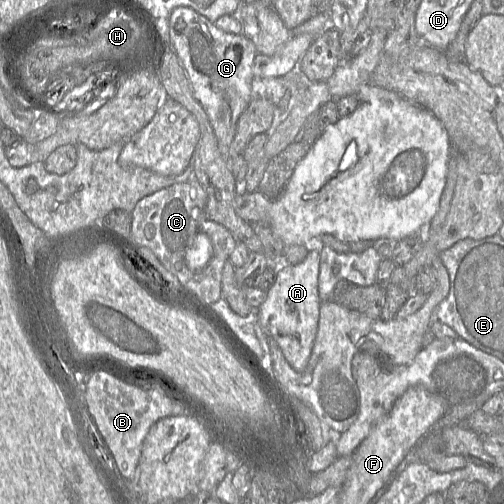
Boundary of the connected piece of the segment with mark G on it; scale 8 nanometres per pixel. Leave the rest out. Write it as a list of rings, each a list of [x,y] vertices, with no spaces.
[[[176,7],[169,18],[173,50],[184,66],[195,98],[205,109],[213,127],[219,151],[235,177],[236,195],[244,191],[248,163],[243,156],[232,159],[230,147],[241,114],[252,100],[253,64],[257,55],[254,43],[243,33],[232,34],[219,29],[205,16],[190,7]]]

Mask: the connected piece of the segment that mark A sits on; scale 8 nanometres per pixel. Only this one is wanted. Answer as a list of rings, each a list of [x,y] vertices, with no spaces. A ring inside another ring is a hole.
[[[310,247],[305,260],[296,265],[281,264],[275,281],[266,292],[266,299],[257,309],[257,322],[264,333],[279,345],[285,359],[296,371],[306,368],[319,322],[321,300],[318,295],[320,252]]]

